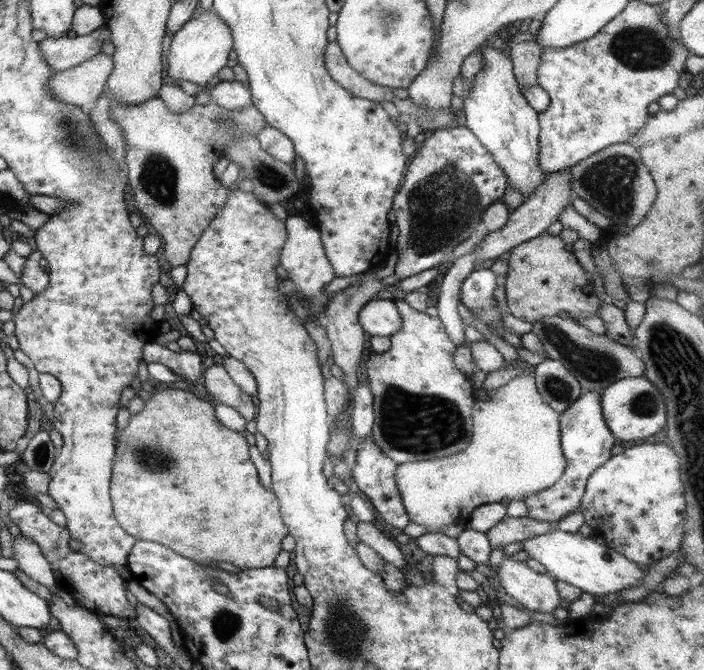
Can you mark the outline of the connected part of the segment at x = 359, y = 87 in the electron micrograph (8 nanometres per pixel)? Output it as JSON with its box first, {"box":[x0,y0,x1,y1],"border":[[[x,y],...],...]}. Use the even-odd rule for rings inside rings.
{"box":[323,41,394,103],"border":[[[335,41],[325,44],[323,66],[331,75],[331,79],[351,96],[376,103],[391,102],[394,97],[392,88],[380,87],[378,84],[359,76],[359,73],[347,64],[339,45]]]}

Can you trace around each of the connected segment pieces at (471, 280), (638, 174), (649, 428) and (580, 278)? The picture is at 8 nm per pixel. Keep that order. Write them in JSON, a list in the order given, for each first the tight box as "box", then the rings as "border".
[{"box":[459,270,501,326],"border":[[[473,270],[463,282],[459,290],[459,302],[473,314],[479,316],[479,321],[488,326],[497,326],[501,315],[493,297],[497,288],[495,275],[489,270]]]},{"box":[568,143,657,229],"border":[[[633,143],[610,144],[568,170],[573,195],[623,229],[639,224],[657,196],[653,179]]]},{"box":[600,378,666,442],"border":[[[623,378],[606,386],[600,392],[601,414],[615,439],[622,442],[643,440],[657,434],[666,424],[666,410],[663,396],[651,382],[643,378]]]},{"box":[504,233,602,324],"border":[[[543,233],[509,251],[504,288],[511,316],[531,324],[545,317],[597,316],[602,301],[593,292],[593,283],[585,269],[569,251],[563,249],[563,245],[559,236]]]}]

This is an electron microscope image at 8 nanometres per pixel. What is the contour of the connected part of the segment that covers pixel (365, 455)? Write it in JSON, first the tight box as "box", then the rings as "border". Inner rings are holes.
{"box":[351,434,410,531],"border":[[[370,434],[363,441],[358,442],[357,450],[355,450],[355,464],[351,468],[351,476],[355,484],[357,484],[359,491],[365,495],[366,501],[371,503],[370,506],[373,506],[375,512],[381,517],[381,520],[385,524],[402,531],[410,520],[398,494],[398,488],[395,482],[396,468],[397,464],[395,464],[395,461],[391,460],[389,456],[385,456],[373,444]]]}

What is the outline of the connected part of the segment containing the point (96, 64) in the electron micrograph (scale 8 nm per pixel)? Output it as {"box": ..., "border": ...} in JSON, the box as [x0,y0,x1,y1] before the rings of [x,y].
{"box":[47,52,113,106],"border":[[[105,52],[97,53],[67,70],[53,71],[47,88],[51,96],[71,106],[96,102],[113,70],[113,60]]]}

